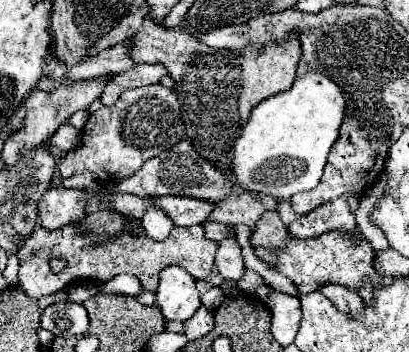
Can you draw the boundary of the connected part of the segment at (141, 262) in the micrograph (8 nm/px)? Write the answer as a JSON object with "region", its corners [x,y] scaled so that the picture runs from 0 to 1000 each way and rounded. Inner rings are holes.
{"region":[[[90,631],[90,653],[81,676],[71,676],[71,688],[51,699],[51,722],[42,722],[46,750],[51,750],[46,813],[71,847],[100,847],[100,841],[120,841],[154,824],[174,795],[188,795],[188,790],[232,790],[242,801],[267,801],[286,778],[311,773],[340,790],[350,824],[379,830],[389,813],[389,773],[408,756],[447,756],[477,795],[511,795],[521,778],[526,716],[535,705],[531,688],[506,682],[496,670],[491,636],[462,642],[462,648],[423,642],[423,659],[413,665],[413,676],[394,688],[355,665],[325,665],[325,659],[286,659],[276,670],[252,665],[247,682],[257,688],[227,699],[232,693],[227,676],[208,653],[198,653],[188,636],[164,636],[159,648],[115,659]],[[125,733],[164,739],[164,761],[149,778],[130,778],[120,767]]]}

